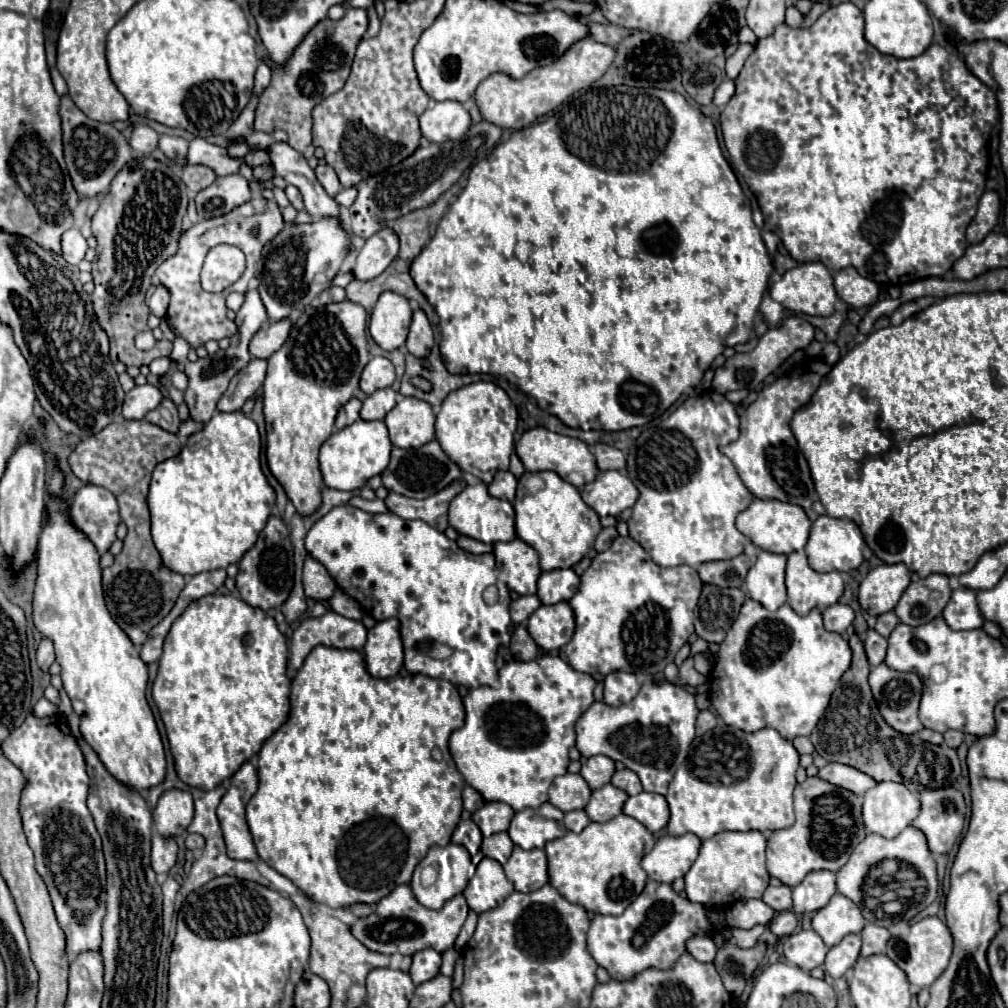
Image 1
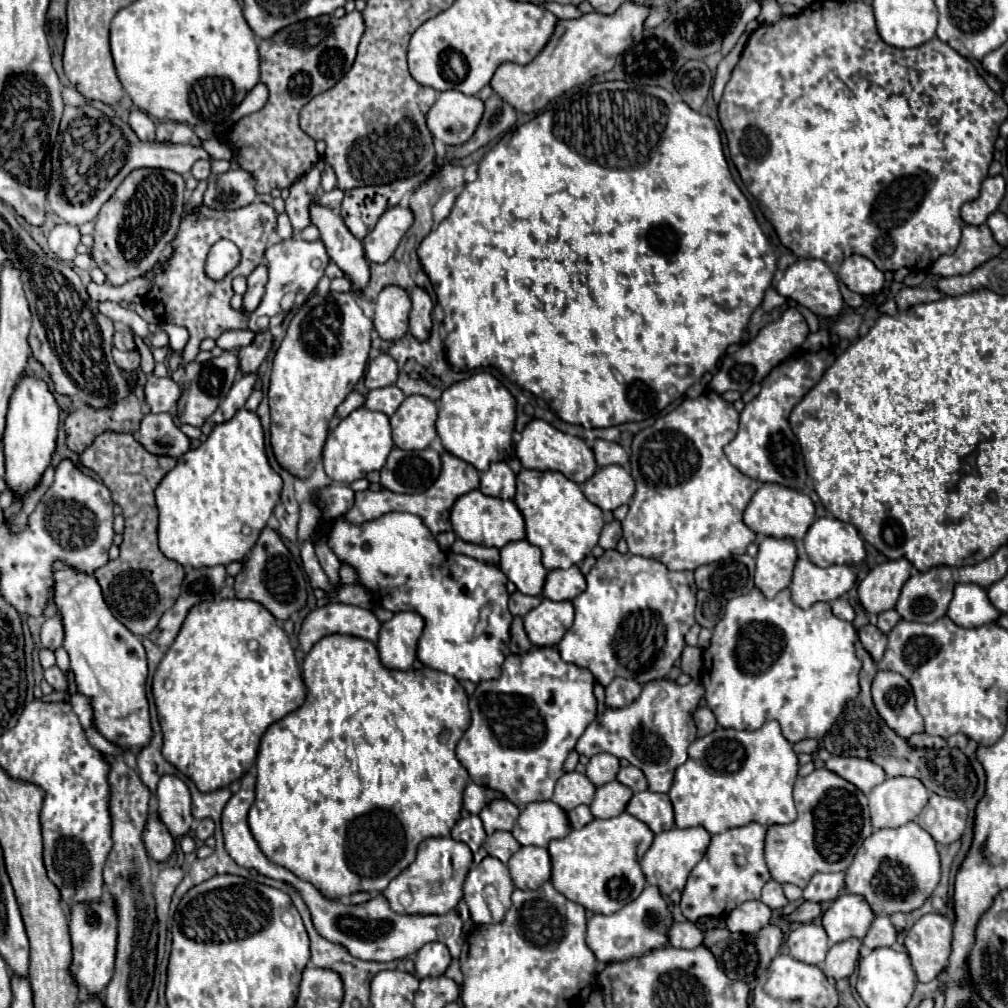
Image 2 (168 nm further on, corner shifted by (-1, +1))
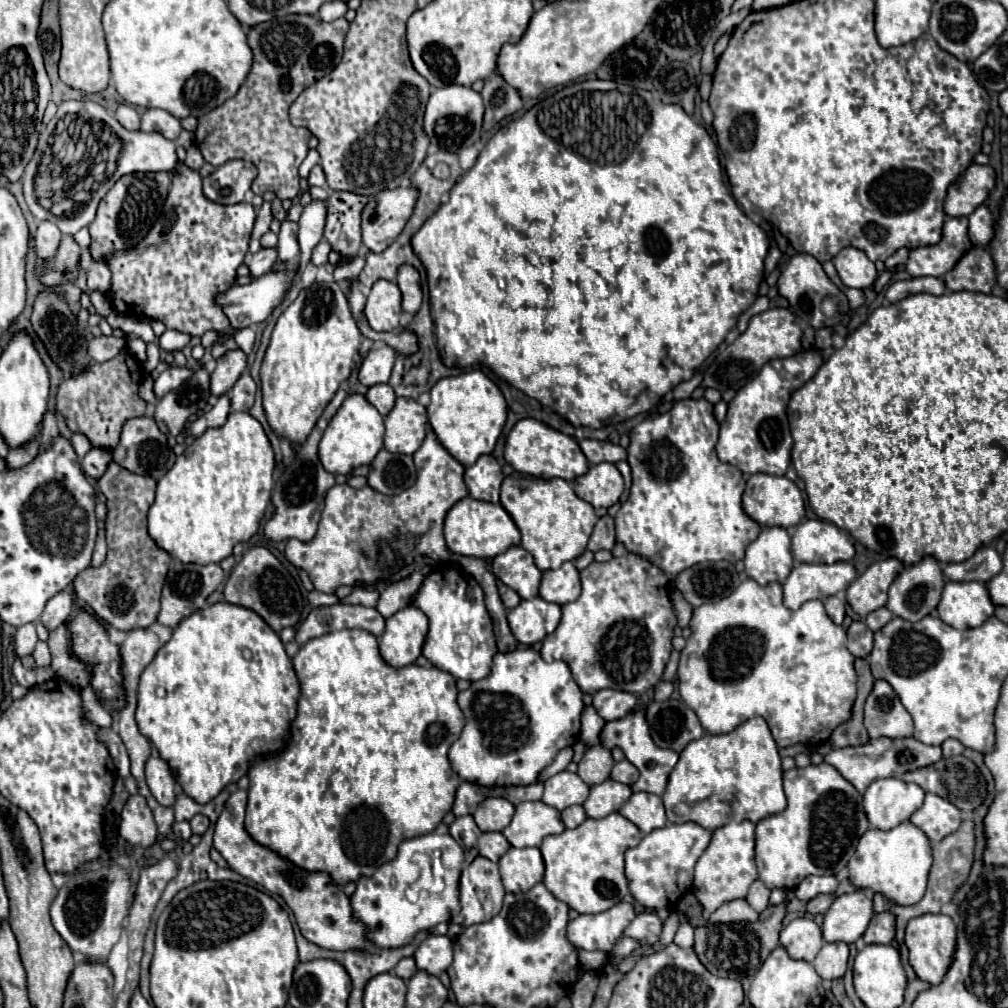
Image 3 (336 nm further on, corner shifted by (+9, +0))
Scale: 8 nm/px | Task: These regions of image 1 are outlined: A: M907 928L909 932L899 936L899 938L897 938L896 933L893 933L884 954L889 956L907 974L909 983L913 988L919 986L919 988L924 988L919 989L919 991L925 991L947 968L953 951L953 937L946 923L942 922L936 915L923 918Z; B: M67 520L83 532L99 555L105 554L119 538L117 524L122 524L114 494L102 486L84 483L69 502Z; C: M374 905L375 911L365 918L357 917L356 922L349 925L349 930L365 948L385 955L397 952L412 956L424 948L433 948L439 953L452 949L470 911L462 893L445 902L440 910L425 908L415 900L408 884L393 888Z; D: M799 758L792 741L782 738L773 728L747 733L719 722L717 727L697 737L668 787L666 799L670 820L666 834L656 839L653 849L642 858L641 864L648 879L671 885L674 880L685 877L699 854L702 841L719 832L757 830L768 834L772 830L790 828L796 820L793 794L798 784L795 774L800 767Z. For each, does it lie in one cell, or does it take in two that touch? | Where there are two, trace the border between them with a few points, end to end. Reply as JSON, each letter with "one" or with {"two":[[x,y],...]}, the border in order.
{"A":"one","B":"one","C":"one","D":{"two":[[666,833],[681,835],[691,832],[701,841]]}}

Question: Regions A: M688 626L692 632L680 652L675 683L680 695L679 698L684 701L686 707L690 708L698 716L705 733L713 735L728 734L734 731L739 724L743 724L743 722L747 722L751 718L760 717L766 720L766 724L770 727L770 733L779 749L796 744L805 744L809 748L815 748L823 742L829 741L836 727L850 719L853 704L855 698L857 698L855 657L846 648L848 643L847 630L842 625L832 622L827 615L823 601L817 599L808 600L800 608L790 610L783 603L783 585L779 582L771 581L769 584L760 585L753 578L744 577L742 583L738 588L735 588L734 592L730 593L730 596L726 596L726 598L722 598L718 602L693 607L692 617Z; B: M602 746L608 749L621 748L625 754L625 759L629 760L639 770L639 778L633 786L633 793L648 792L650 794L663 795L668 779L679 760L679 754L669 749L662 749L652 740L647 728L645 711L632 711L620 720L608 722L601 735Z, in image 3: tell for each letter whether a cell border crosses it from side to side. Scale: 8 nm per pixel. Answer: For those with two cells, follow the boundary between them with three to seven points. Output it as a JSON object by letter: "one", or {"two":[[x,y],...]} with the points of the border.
{"A":"one","B":"one"}

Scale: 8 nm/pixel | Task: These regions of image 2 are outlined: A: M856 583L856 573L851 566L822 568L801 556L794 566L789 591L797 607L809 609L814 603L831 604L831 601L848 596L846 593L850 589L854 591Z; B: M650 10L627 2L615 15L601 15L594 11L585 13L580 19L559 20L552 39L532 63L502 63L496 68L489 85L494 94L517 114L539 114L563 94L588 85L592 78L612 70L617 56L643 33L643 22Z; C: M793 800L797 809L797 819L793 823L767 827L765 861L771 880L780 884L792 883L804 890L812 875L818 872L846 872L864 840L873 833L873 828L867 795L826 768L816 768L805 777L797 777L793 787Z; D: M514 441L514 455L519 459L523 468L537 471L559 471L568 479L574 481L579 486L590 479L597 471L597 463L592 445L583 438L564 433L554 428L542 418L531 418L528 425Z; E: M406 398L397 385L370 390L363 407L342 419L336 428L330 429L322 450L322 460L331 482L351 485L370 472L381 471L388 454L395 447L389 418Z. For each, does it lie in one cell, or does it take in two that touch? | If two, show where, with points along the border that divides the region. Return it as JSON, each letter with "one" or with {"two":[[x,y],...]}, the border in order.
{"A":"one","B":"one","C":"one","D":"one","E":{"two":[[363,407],[365,406],[370,410],[378,410],[388,418]]}}

